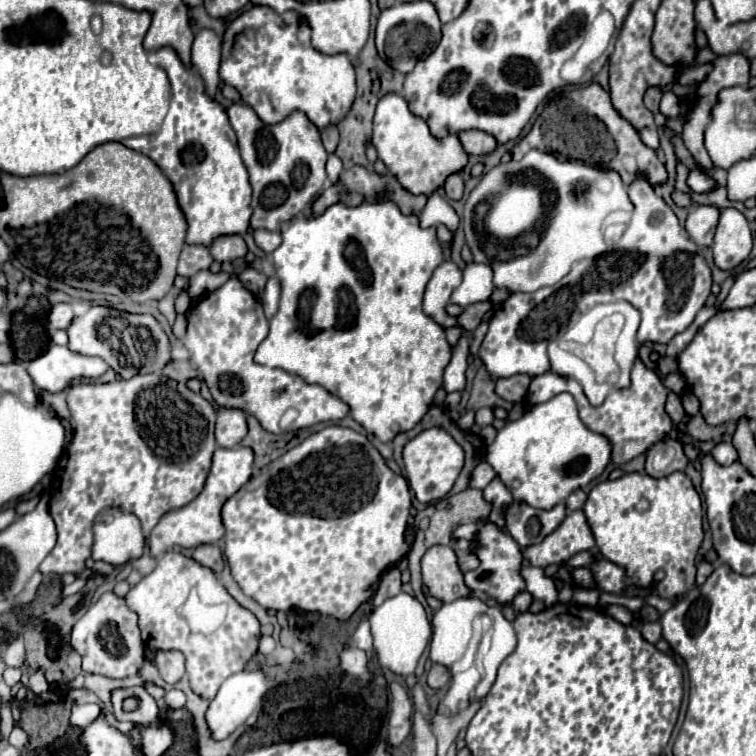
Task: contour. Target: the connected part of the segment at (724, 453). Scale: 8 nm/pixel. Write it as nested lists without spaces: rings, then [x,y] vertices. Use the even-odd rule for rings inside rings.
[[[718,443],[718,445],[710,451],[710,455],[712,455],[714,461],[720,463],[720,465],[732,465],[732,463],[738,459],[738,453],[736,453],[736,449],[734,449],[732,443]]]

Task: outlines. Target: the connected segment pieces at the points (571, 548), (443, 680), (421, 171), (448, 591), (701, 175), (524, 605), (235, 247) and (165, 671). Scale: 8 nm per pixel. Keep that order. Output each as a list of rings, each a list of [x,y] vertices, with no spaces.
[[[572,511],[554,533],[538,545],[523,548],[522,554],[534,567],[548,567],[552,563],[568,561],[584,549],[594,549],[594,537],[590,537],[584,513]]]
[[[434,663],[432,669],[428,671],[428,685],[438,691],[442,689],[446,683],[448,683],[448,677],[450,677],[450,669],[446,665],[440,665],[440,663]]]
[[[386,93],[380,97],[374,113],[374,131],[372,143],[378,151],[378,159],[384,161],[388,171],[398,177],[398,181],[414,195],[430,195],[438,189],[448,175],[458,173],[466,163],[468,155],[464,153],[456,135],[448,135],[444,139],[436,139],[422,117],[410,113],[408,103],[398,93]]]
[[[434,545],[422,557],[422,579],[430,595],[450,603],[466,597],[470,589],[464,585],[458,557],[450,545]]]
[[[700,165],[690,167],[686,183],[694,193],[712,193],[716,189],[716,181],[706,171],[702,171]]]
[[[528,591],[518,593],[518,595],[514,597],[514,601],[512,601],[512,607],[514,607],[516,613],[524,613],[524,611],[528,611],[530,605],[532,605],[532,595],[530,595]]]
[[[222,235],[222,237],[216,237],[210,245],[210,255],[220,261],[220,263],[226,263],[226,261],[234,261],[238,257],[244,257],[246,255],[246,243],[240,235]]]
[[[158,651],[154,663],[160,671],[160,677],[170,685],[184,677],[184,655],[180,651]]]

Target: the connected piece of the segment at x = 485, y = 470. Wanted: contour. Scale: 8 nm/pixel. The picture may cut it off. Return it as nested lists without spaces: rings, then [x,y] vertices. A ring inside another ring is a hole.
[[[480,461],[480,465],[474,469],[472,473],[472,481],[470,481],[470,487],[476,487],[476,489],[484,489],[492,479],[496,477],[494,469],[486,463],[486,461]]]

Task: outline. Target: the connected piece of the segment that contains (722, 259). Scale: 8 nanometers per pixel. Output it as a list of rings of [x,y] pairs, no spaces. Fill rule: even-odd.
[[[722,209],[718,229],[712,243],[714,263],[720,269],[732,271],[748,259],[752,251],[752,233],[746,217],[738,209]]]

